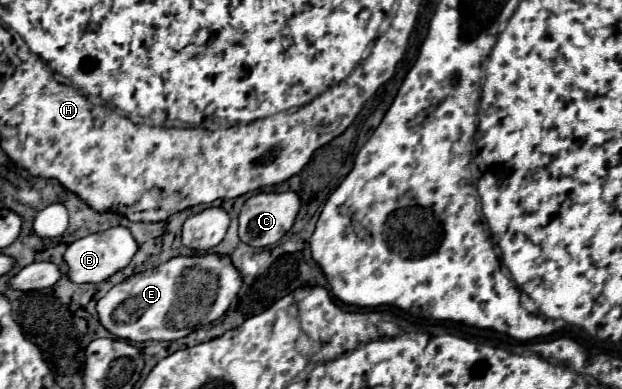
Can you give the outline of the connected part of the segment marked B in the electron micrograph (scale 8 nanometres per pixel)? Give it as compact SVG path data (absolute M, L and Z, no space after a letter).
M114 226L104 232L88 234L86 238L80 238L72 242L64 254L64 260L68 264L68 278L76 284L86 284L86 282L104 282L108 280L114 272L126 268L136 254L138 244L132 236L132 232L126 226Z

